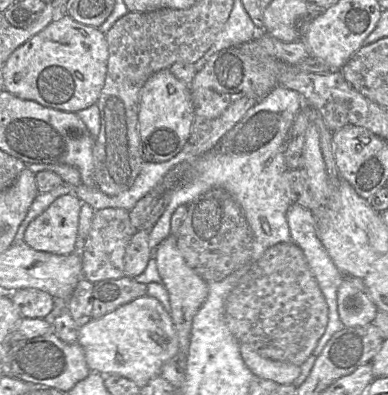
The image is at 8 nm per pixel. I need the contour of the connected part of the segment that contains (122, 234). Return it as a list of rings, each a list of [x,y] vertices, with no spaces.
[[[104,208],[96,210],[89,233],[85,240],[79,240],[78,250],[82,258],[83,278],[91,283],[125,276],[124,257],[127,245],[136,233],[129,218],[129,211],[123,208]]]

